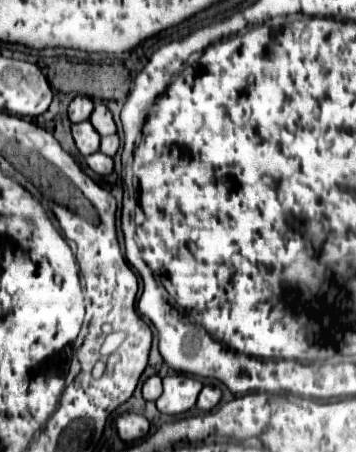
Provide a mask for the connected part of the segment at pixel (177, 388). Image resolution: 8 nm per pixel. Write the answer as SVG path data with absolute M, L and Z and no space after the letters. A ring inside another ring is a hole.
M185 373L167 375L163 377L163 393L155 401L157 409L167 415L185 413L195 405L201 387L203 383L193 375L185 375Z

